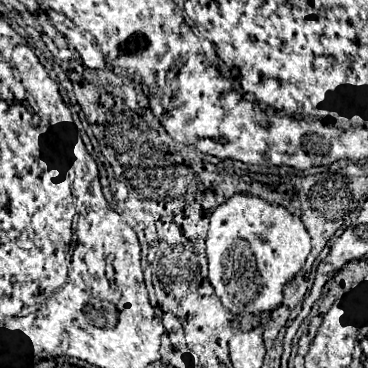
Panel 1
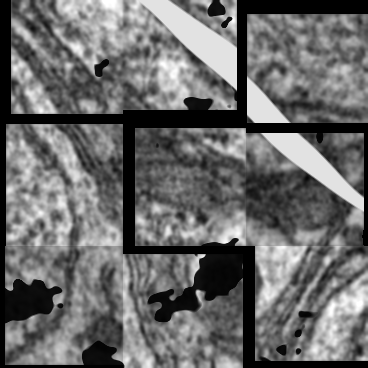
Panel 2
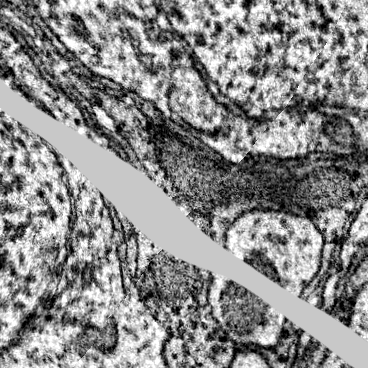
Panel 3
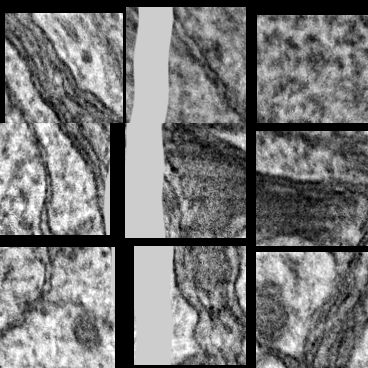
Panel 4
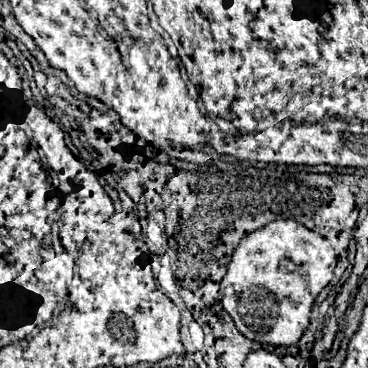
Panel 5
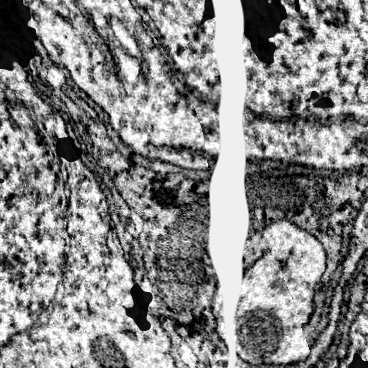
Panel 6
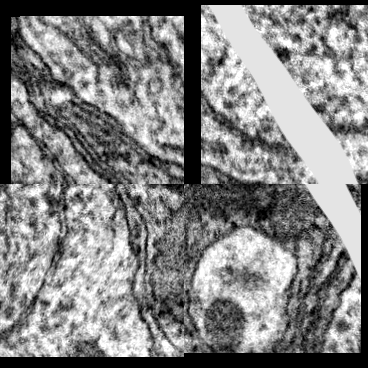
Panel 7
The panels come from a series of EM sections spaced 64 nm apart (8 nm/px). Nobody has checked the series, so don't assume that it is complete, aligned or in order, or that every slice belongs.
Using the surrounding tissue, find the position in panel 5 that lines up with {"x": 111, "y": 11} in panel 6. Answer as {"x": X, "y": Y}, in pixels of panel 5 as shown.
{"x": 113, "y": 5}

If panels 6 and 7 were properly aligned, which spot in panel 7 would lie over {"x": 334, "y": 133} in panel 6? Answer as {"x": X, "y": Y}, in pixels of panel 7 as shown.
{"x": 359, "y": 140}

